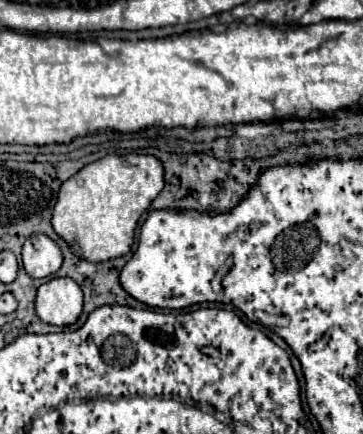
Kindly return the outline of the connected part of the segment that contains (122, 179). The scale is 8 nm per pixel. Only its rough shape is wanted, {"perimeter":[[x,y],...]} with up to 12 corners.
{"perimeter":[[106,155],[62,183],[54,231],[90,263],[132,249],[162,163]]}

